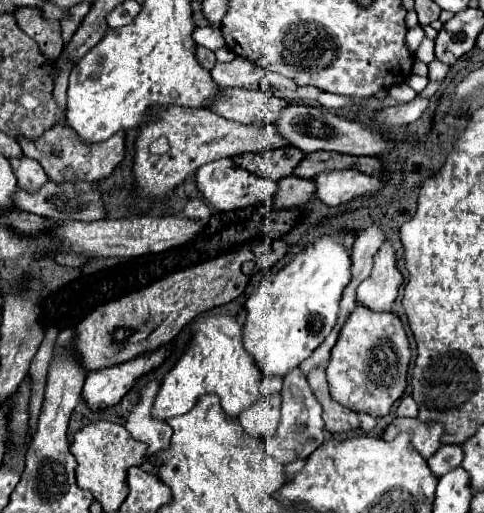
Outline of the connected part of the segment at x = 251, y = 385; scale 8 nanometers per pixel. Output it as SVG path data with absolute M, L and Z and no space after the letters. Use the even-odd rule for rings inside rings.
M203 315L191 325L191 341L175 367L165 375L159 395L153 405L153 415L159 419L169 419L191 411L197 399L205 393L217 393L221 397L223 411L229 417L237 417L245 411L255 397L259 397L263 375L259 375L259 365L243 347L243 323L233 315Z

